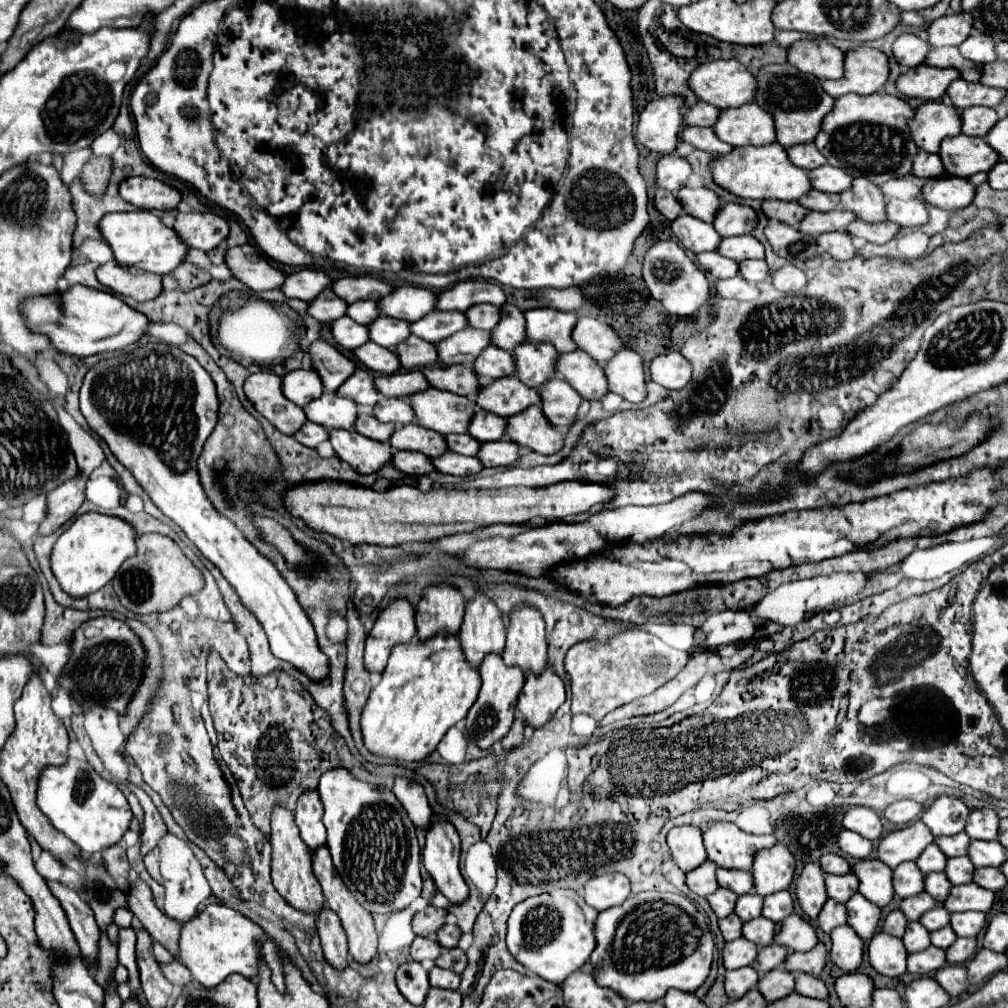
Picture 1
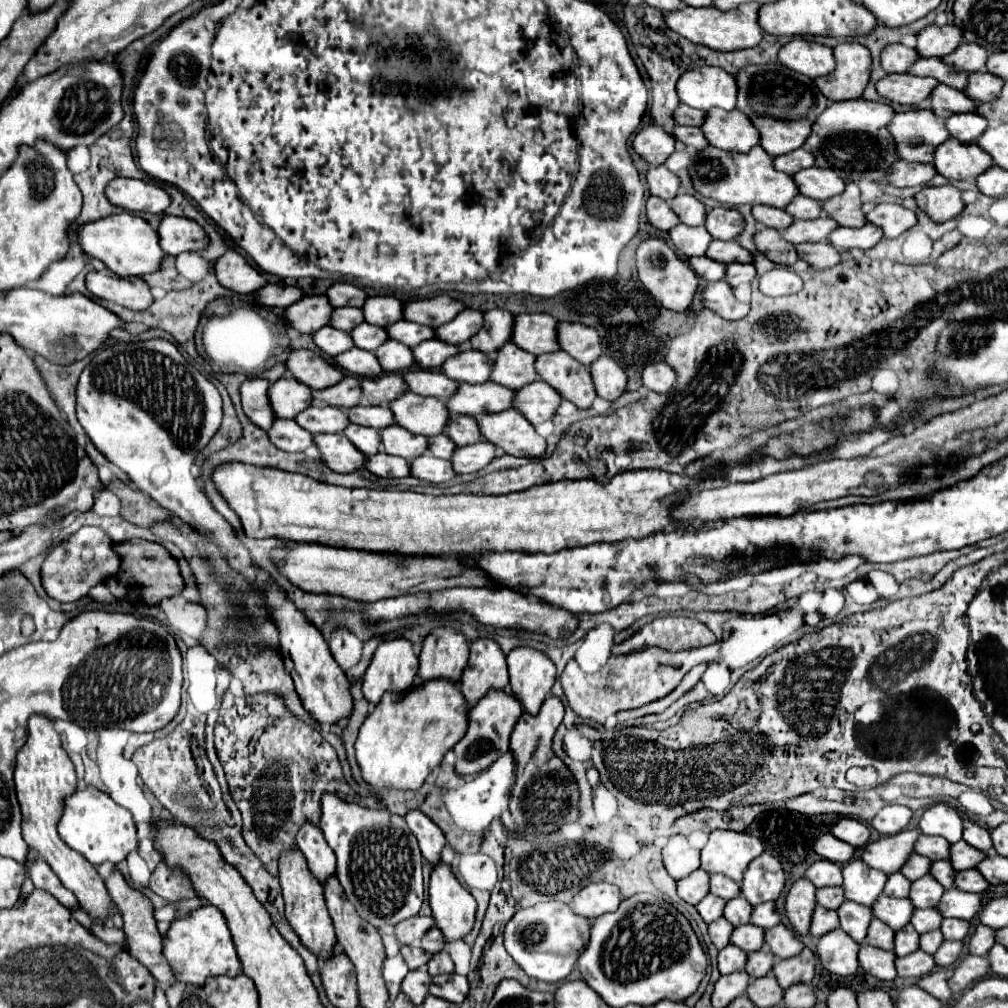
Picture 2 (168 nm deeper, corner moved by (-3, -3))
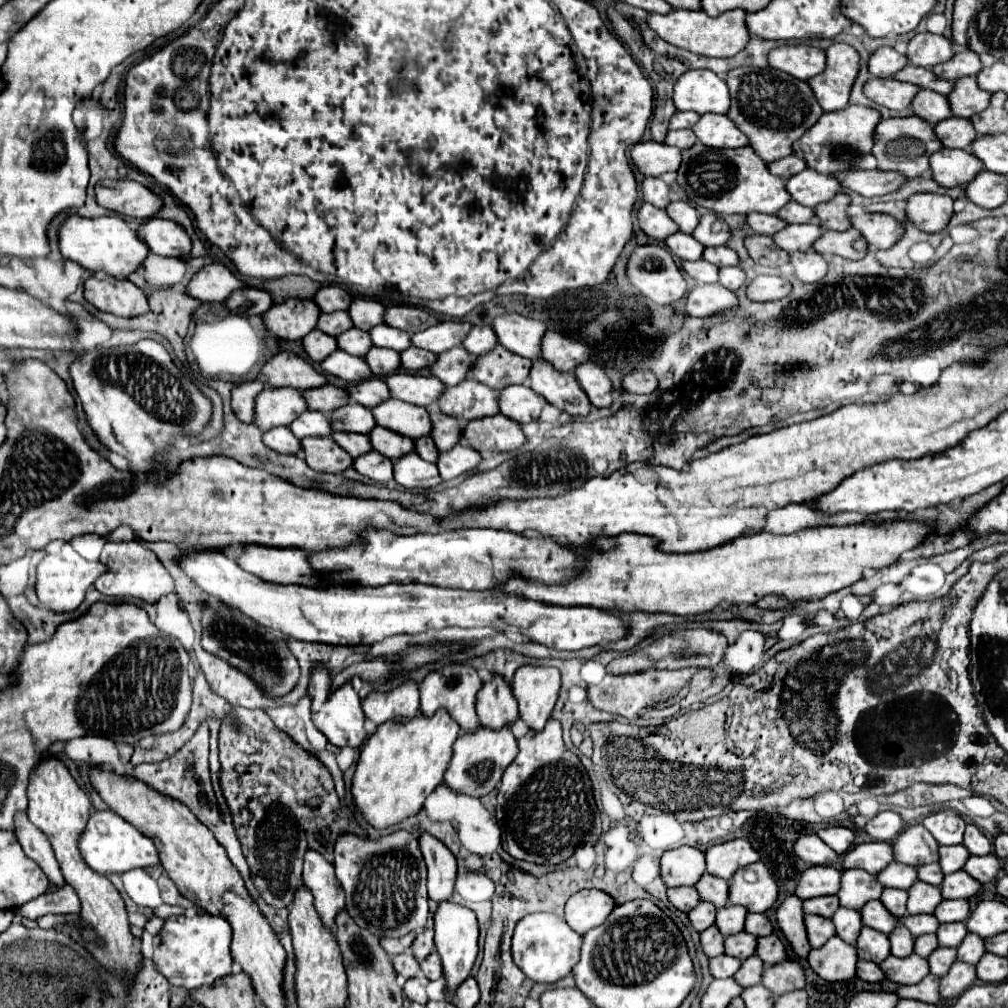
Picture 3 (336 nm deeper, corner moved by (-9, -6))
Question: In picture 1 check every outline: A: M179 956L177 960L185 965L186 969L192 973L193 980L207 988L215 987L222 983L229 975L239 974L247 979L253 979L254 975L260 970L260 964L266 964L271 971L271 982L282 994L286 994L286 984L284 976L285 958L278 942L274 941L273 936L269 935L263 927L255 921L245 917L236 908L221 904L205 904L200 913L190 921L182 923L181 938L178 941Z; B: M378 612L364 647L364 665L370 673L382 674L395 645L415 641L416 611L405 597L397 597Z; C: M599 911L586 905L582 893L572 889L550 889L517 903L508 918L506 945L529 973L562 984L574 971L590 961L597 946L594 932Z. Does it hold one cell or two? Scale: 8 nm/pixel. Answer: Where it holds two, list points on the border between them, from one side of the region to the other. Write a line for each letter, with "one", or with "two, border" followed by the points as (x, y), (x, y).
A: one
B: one
C: one

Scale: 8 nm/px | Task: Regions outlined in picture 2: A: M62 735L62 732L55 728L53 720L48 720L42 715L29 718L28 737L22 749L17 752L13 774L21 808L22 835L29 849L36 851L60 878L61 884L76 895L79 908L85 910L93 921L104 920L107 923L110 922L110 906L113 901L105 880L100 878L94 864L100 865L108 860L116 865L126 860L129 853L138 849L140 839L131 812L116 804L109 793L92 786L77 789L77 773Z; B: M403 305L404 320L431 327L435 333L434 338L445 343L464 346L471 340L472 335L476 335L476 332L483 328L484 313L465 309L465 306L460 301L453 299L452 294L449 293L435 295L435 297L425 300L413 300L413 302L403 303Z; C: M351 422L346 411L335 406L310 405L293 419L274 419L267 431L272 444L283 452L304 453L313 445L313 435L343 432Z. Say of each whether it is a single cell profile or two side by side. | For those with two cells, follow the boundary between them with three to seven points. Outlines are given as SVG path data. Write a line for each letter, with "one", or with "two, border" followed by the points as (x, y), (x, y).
A: two, border (76, 788), (64, 800), (56, 829), (70, 847), (93, 865)
B: two, border (464, 309), (461, 309), (447, 322), (433, 329)
C: two, border (292, 419), (303, 427), (313, 434)

